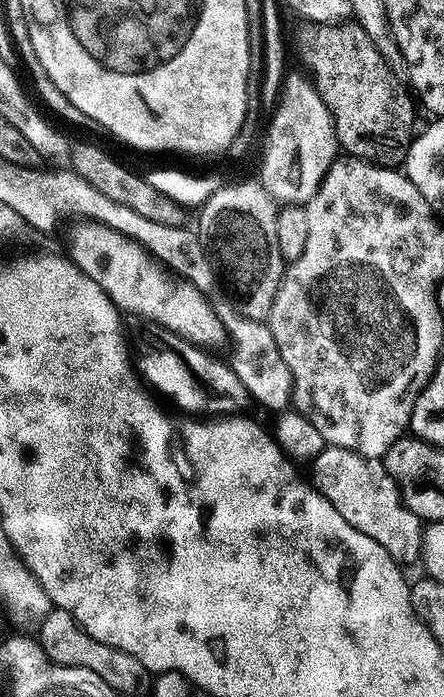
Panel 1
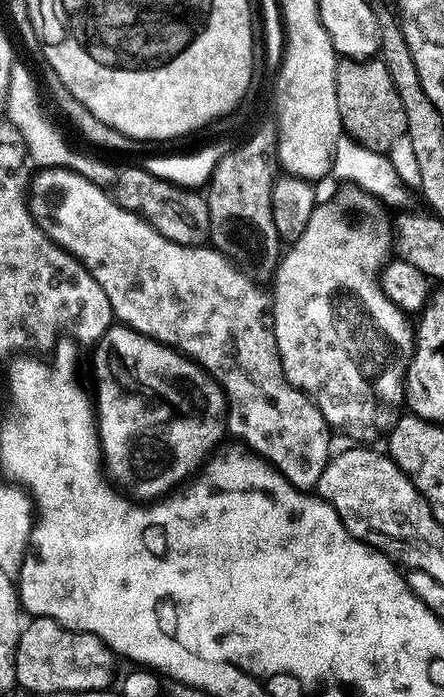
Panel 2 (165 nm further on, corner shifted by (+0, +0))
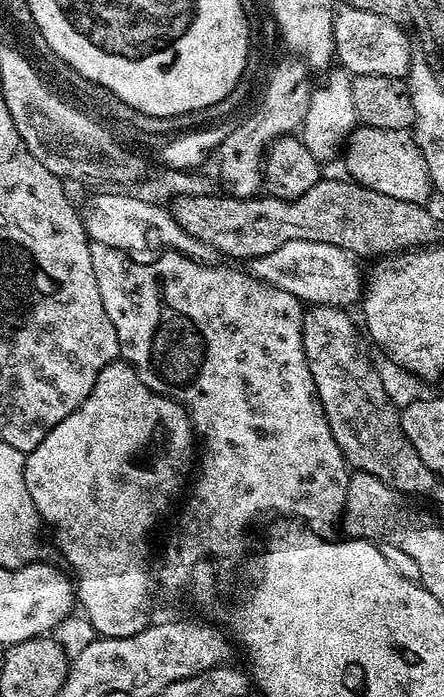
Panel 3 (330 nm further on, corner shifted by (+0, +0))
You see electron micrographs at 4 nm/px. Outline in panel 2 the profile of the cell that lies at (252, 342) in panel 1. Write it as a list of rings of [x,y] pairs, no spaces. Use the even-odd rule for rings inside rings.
[[[42,168],[35,173],[34,179],[30,184],[30,207],[32,209],[32,217],[38,222],[40,229],[49,236],[59,248],[65,248],[72,257],[82,262],[82,266],[86,266],[86,270],[94,278],[94,282],[98,282],[98,286],[102,286],[102,290],[106,290],[106,298],[110,298],[110,306],[112,307],[112,315],[121,324],[125,324],[127,328],[132,328],[140,333],[141,337],[157,340],[159,344],[166,344],[181,355],[193,360],[195,364],[200,365],[208,375],[216,379],[220,389],[224,391],[224,399],[228,402],[228,410],[226,413],[226,432],[229,437],[233,436],[236,440],[241,440],[245,449],[251,450],[255,455],[268,461],[277,472],[281,472],[294,487],[301,490],[315,489],[318,478],[322,478],[322,470],[326,470],[330,459],[330,451],[328,452],[328,432],[330,426],[326,422],[326,418],[322,411],[318,410],[318,406],[306,395],[302,390],[298,390],[287,378],[284,377],[284,367],[280,361],[278,354],[278,346],[276,345],[276,335],[274,334],[274,326],[272,325],[272,301],[269,293],[264,292],[255,284],[257,281],[245,269],[235,265],[227,256],[216,251],[211,246],[201,246],[199,248],[191,248],[190,246],[182,246],[178,242],[170,242],[170,238],[166,238],[162,234],[158,234],[158,230],[154,230],[140,216],[136,216],[130,210],[120,207],[111,195],[108,196],[101,185],[90,182],[86,178],[82,178],[82,174],[74,174],[65,168]]]

